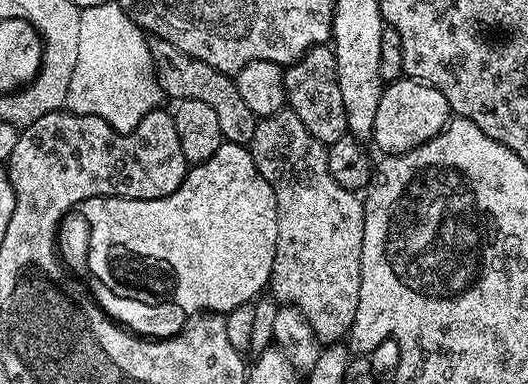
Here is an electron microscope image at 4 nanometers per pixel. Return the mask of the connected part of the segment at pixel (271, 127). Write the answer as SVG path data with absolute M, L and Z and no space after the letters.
M290 109L256 121L249 143L257 172L269 180L277 200L277 248L269 283L275 302L295 307L310 324L312 332L323 344L339 344L350 335L357 316L357 300L361 296L361 244L365 232L363 198L356 191L341 188L329 172L327 147L311 135L309 128L297 120Z

